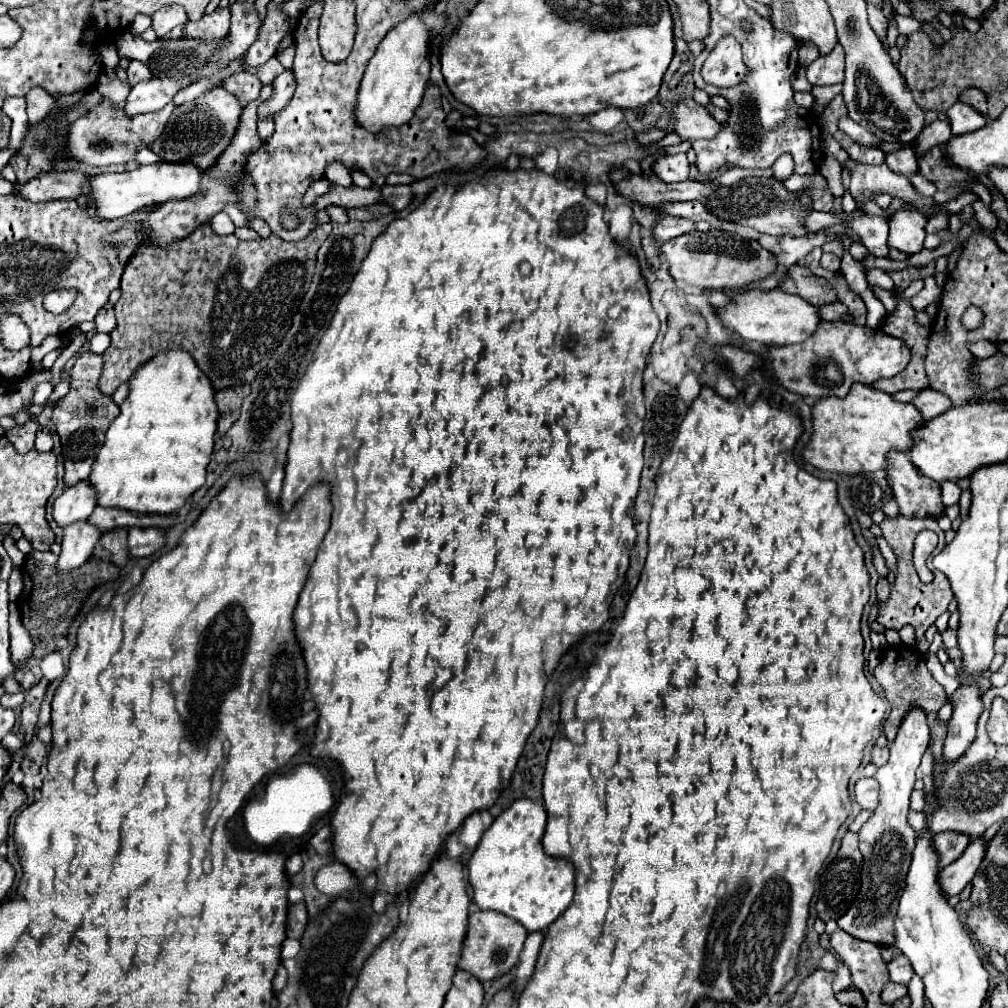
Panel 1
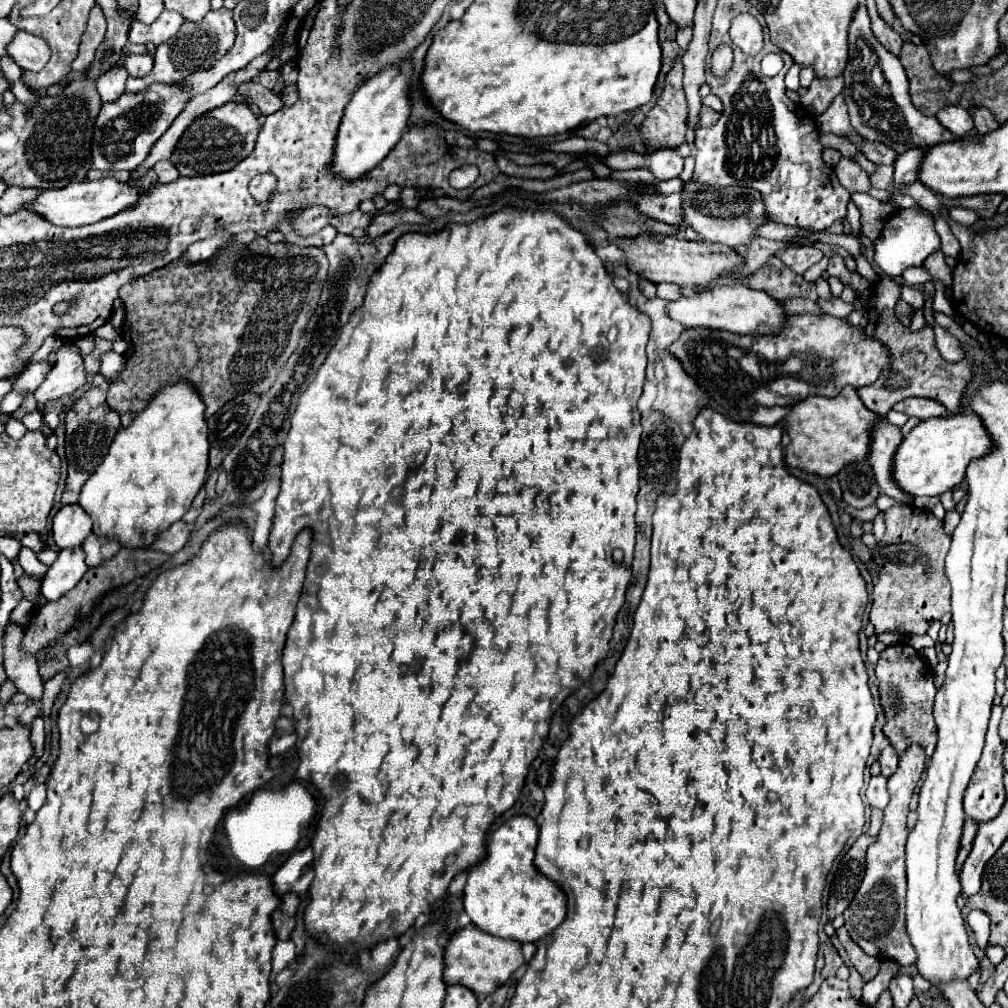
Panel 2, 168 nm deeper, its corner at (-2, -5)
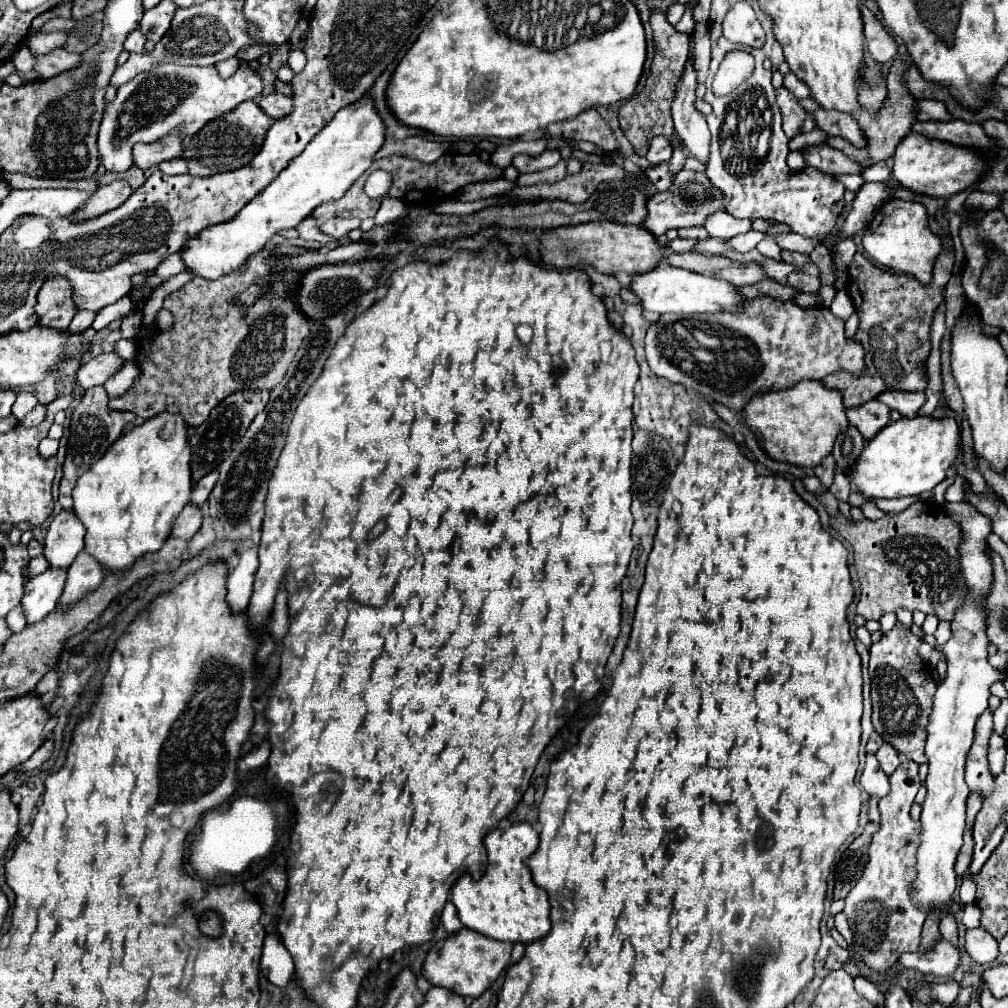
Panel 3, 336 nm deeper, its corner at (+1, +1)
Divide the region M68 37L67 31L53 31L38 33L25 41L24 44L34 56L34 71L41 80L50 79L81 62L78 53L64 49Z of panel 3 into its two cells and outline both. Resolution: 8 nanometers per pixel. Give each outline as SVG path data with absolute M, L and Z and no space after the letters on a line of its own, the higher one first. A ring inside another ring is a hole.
M53 31L48 33L38 33L25 41L28 50L34 55L45 55L56 47L63 47L69 37L67 31Z
M56 47L45 55L34 55L34 71L40 75L41 80L45 80L79 65L80 62L78 53L70 53L64 47Z

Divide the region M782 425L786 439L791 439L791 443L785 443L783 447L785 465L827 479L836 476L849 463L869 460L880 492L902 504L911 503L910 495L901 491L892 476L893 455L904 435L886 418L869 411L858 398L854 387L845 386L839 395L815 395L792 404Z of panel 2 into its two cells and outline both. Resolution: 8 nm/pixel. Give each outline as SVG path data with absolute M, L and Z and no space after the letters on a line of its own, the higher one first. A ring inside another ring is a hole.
M845 386L839 395L815 395L794 403L782 420L785 437L791 439L791 443L785 443L783 447L785 465L822 479L836 476L849 463L868 460L872 427L879 418L863 405L857 391L851 386Z
M879 418L872 427L872 445L869 446L869 464L872 467L880 492L889 498L906 504L911 503L910 495L901 491L892 476L893 455L903 440L899 427L891 424L886 418Z

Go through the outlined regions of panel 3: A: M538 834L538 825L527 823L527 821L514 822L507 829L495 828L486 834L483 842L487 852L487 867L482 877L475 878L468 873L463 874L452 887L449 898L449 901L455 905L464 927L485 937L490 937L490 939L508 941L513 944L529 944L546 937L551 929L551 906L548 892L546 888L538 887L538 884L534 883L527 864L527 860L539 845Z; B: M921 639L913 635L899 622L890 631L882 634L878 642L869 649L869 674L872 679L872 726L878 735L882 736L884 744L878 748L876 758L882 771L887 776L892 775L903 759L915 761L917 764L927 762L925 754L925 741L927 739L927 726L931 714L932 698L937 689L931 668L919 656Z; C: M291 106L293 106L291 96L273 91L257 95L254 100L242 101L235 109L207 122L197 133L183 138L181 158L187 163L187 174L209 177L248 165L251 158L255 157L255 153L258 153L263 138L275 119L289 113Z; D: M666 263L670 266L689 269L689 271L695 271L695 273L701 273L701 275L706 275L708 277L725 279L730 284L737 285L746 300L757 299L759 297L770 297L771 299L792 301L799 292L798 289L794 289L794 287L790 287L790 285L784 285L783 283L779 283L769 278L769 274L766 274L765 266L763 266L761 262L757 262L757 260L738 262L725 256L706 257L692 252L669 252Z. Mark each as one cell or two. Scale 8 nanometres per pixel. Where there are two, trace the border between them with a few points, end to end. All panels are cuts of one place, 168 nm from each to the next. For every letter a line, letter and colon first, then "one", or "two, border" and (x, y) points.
A: one
B: two, border (884, 742), (893, 746), (904, 758)
C: two, border (252, 100), (263, 110), (274, 119)
D: two, border (768, 278), (763, 278), (754, 284), (743, 286), (740, 289)

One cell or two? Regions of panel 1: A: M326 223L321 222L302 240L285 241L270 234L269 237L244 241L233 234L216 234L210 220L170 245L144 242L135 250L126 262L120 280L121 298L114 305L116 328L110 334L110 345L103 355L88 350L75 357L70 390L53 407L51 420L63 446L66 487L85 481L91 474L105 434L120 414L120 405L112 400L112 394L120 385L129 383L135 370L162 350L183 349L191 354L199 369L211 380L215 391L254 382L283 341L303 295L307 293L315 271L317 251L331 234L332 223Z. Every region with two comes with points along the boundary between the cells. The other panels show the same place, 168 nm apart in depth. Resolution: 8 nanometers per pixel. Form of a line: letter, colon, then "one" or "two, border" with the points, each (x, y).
A: two, border (102, 355), (103, 365), (97, 380), (97, 386), (104, 393), (111, 395)

